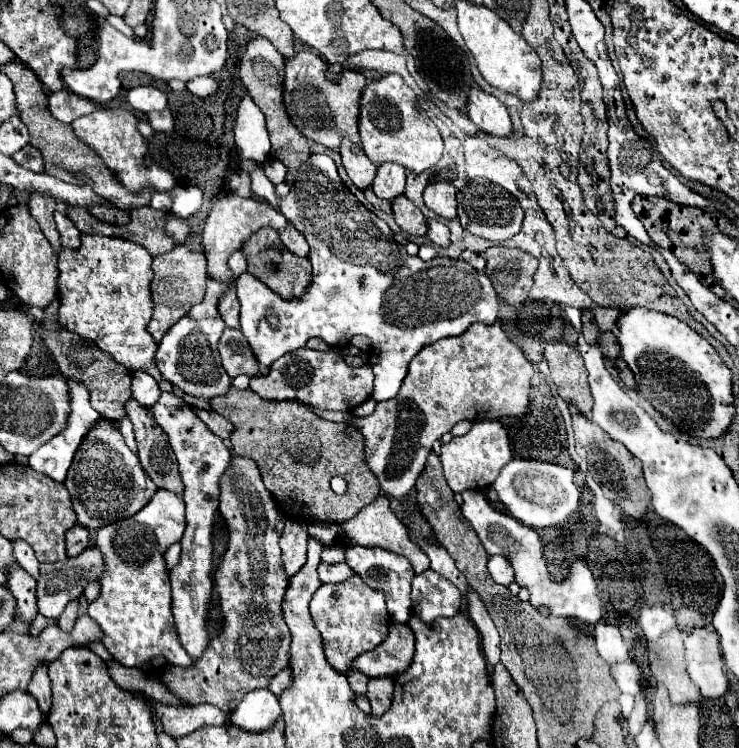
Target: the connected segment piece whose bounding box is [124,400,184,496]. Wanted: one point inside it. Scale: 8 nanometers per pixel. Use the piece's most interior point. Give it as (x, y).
(157, 459)

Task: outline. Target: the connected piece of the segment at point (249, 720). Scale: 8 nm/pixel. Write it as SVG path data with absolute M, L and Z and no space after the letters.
M268 688L248 692L230 715L230 722L246 732L262 732L276 724L282 710Z

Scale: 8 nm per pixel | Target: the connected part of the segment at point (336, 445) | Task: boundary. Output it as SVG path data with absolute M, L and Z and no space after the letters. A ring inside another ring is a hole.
M230 386L226 396L216 396L210 400L210 406L224 414L236 430L230 436L232 452L236 456L246 456L252 458L258 464L260 476L264 486L272 492L274 500L282 504L282 510L286 516L300 520L300 522L312 522L312 518L320 520L330 520L330 522L344 522L356 516L366 504L372 504L380 496L380 484L372 470L366 464L364 456L364 438L362 434L350 426L350 424L336 424L322 420L308 408L306 404L300 404L296 400L284 400L284 402L274 402L274 400L264 400L252 390L238 390ZM334 476L342 476L348 482L346 494L338 496L330 488L330 480Z

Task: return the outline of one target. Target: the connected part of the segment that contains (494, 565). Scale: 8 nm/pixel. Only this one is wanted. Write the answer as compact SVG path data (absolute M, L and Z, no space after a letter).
M490 556L488 570L490 570L490 576L502 586L510 586L514 582L512 566L508 564L508 560L504 560L504 556Z

